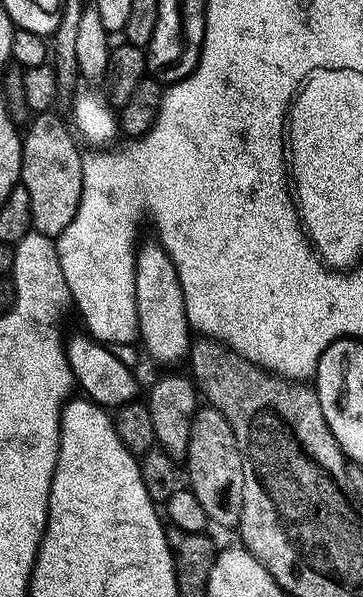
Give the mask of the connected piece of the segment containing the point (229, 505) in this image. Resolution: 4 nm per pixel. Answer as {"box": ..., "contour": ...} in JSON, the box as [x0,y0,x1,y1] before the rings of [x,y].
{"box":[187,407,242,529],"contour":[[[197,407],[190,426],[187,460],[187,487],[192,489],[194,498],[198,498],[202,510],[206,510],[209,521],[235,529],[242,512],[242,454],[236,445],[234,430],[230,430],[230,422],[226,422],[217,408]]]}

